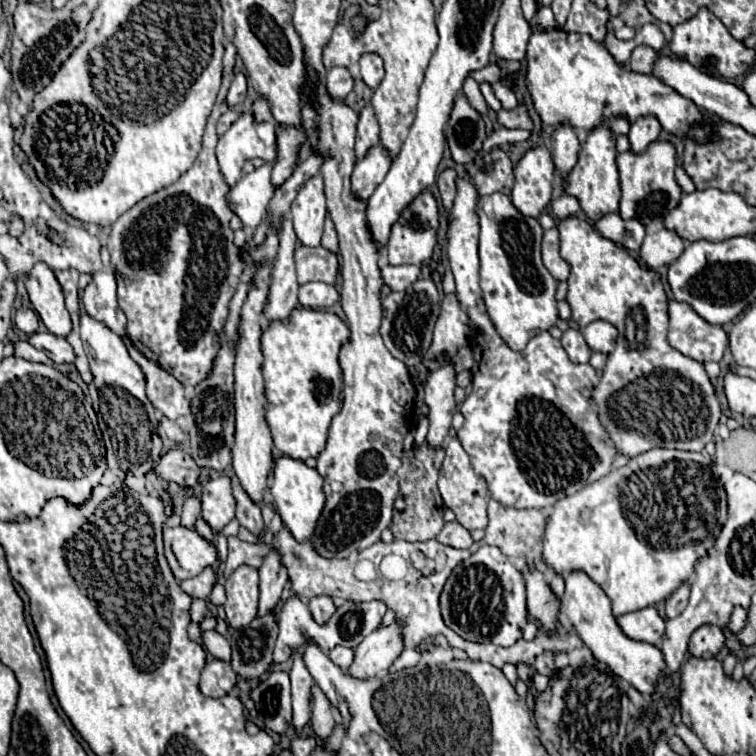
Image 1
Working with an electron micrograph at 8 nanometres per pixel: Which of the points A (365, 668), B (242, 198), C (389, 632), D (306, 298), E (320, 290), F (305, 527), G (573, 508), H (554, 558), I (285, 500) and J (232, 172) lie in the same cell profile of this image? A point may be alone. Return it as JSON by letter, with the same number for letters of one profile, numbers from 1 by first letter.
{"A":1,"B":2,"C":1,"D":3,"E":3,"F":4,"G":5,"H":5,"I":4,"J":6}

